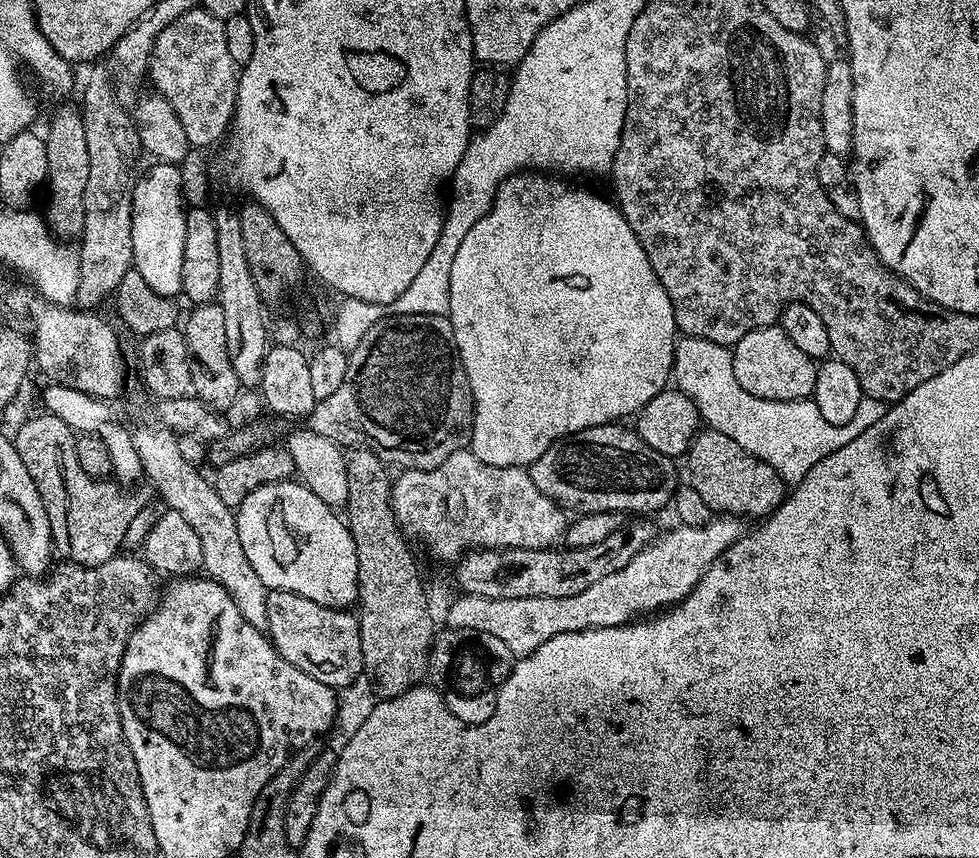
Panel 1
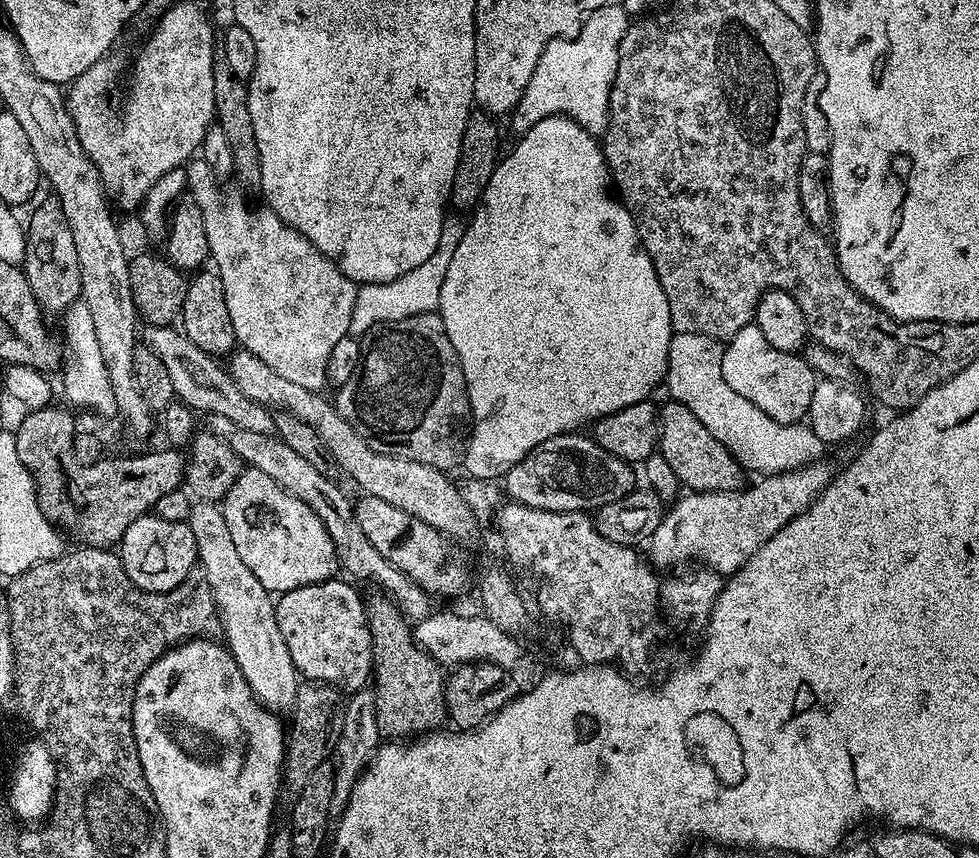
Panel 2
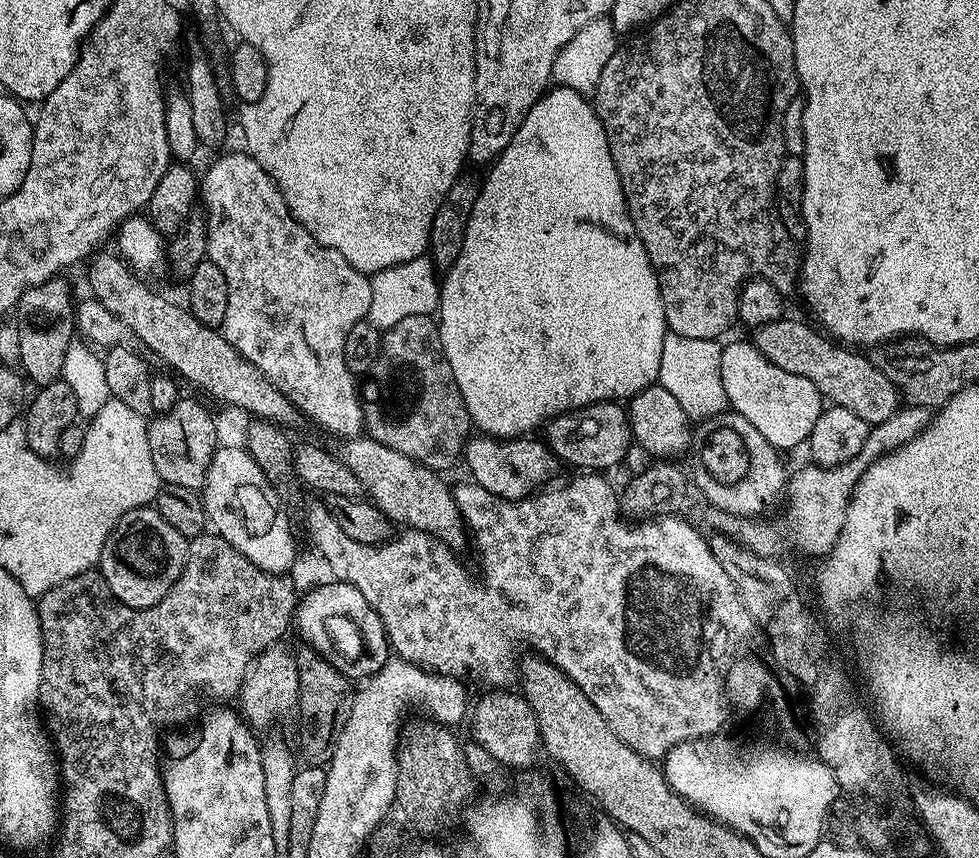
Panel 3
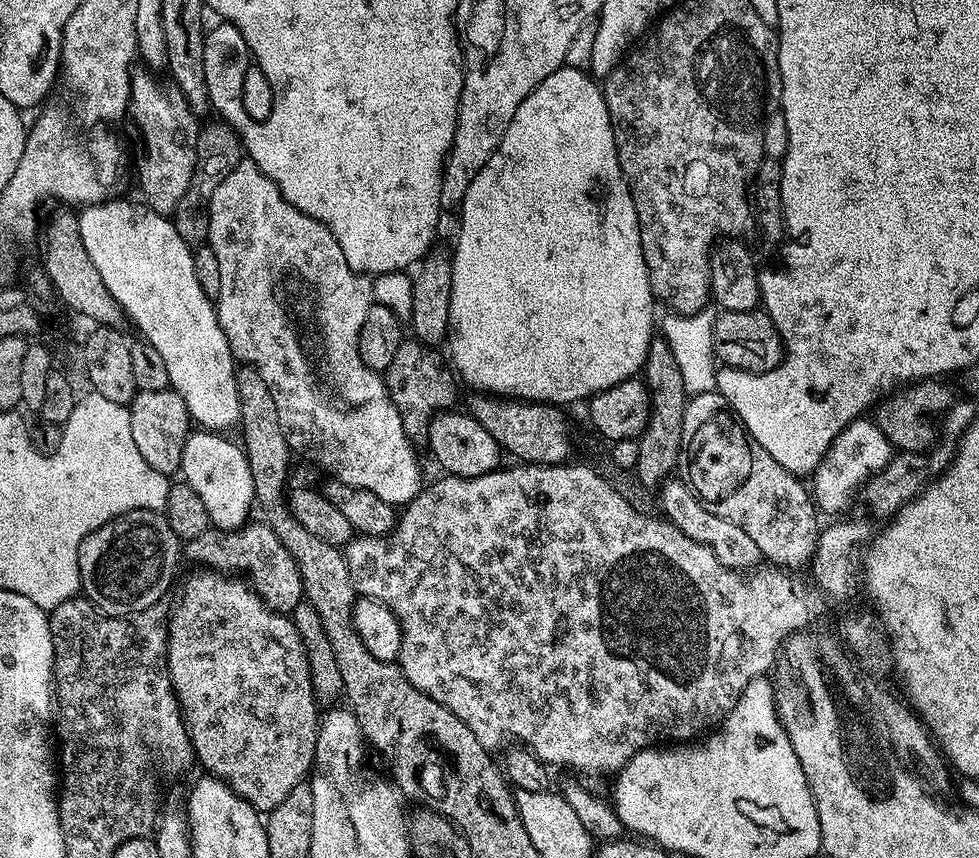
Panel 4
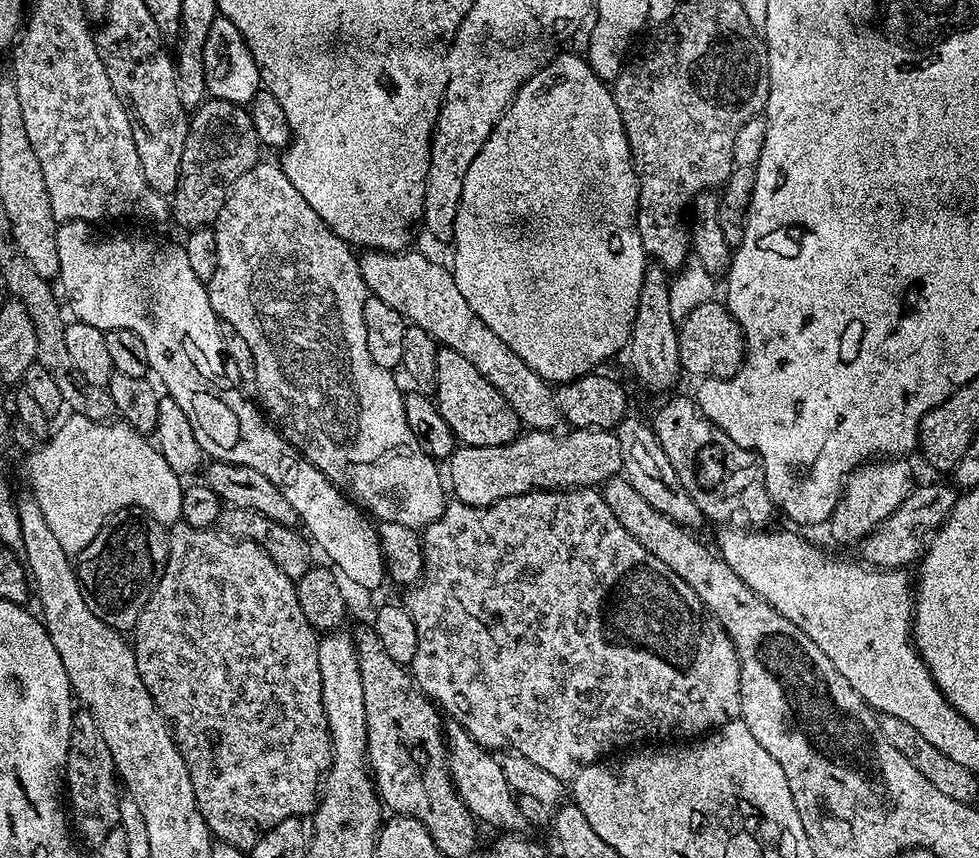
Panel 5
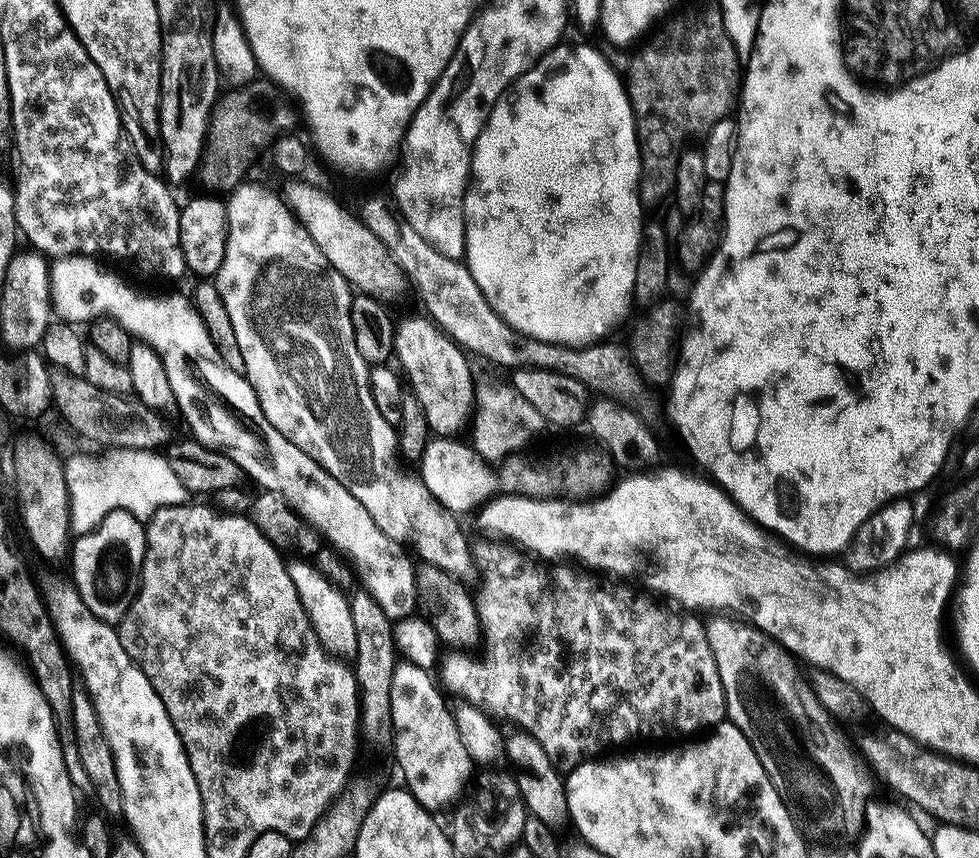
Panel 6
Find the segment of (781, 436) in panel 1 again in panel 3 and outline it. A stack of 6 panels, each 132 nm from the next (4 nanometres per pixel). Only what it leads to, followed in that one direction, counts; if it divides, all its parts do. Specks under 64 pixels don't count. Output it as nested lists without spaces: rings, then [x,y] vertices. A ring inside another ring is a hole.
[[[672,333],[663,340],[658,382],[681,403],[689,419],[701,420],[716,416],[729,405],[728,393],[722,385],[721,350],[721,343],[716,340],[682,338]]]

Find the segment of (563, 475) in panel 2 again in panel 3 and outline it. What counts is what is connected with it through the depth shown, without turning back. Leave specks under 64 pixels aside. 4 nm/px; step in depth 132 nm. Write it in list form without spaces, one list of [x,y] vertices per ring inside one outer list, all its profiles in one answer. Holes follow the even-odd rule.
[[[476,434],[464,445],[463,467],[468,467],[471,479],[478,486],[490,490],[490,494],[507,500],[524,500],[537,490],[545,487],[553,479],[561,461],[557,460],[551,448],[543,439],[497,438]],[[552,476],[552,477],[551,477]]]

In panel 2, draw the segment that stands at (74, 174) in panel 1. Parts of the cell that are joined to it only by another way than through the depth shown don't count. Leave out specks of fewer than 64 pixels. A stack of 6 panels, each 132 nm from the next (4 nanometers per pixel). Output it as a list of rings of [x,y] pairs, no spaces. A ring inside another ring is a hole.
[[[55,198],[44,200],[26,220],[26,239],[24,242],[24,262],[22,271],[30,282],[30,290],[45,313],[67,312],[80,294],[80,263],[78,249],[74,247],[74,234],[70,230],[70,222],[66,222],[66,214],[60,201]]]

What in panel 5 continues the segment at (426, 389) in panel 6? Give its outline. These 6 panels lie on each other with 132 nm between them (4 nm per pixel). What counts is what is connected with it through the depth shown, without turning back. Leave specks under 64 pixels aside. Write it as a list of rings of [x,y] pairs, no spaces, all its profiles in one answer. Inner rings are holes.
[[[441,347],[436,353],[435,388],[436,409],[442,414],[442,418],[446,418],[446,426],[450,426],[453,437],[461,445],[502,446],[521,434],[522,423],[510,402],[462,354],[450,348]]]

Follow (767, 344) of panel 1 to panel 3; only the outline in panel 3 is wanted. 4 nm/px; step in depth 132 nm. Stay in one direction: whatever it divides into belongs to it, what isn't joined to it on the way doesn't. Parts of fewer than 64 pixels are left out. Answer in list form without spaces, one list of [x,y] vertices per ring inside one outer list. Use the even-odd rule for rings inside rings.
[[[752,342],[723,345],[721,378],[729,405],[777,450],[796,448],[799,444],[801,447],[807,441],[822,411],[822,397],[810,378],[774,366],[774,362],[766,359]]]

